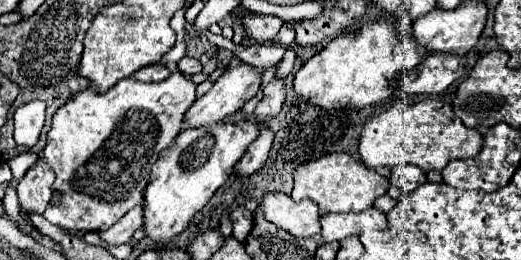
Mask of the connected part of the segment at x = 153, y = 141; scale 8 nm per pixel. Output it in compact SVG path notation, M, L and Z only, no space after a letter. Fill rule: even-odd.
M168 66L172 70L170 78L156 84L142 84L132 78L120 80L106 94L98 94L96 88L86 88L76 94L64 108L52 118L52 130L48 132L46 148L42 150L42 158L56 174L54 190L62 192L62 198L56 206L48 206L44 218L66 232L82 234L82 232L102 232L108 230L120 216L124 216L134 206L142 204L144 188L150 178L150 168L156 162L158 154L168 148L178 132L182 130L182 116L188 106L196 100L196 84L176 72L176 66Z

